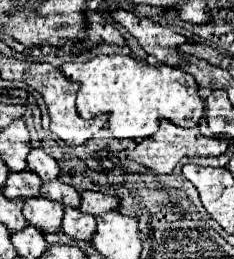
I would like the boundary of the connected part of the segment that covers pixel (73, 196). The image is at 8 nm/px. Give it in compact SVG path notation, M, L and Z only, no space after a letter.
M56 180L56 182L44 182L40 186L40 196L50 198L50 200L58 200L64 206L72 206L72 208L80 206L80 194L76 192L76 188L72 188L70 184L64 184L60 180Z

